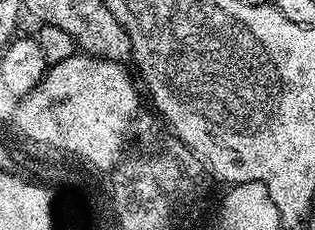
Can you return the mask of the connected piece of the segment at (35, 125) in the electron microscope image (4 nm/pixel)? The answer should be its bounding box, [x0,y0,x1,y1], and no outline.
[19,52,146,171]

